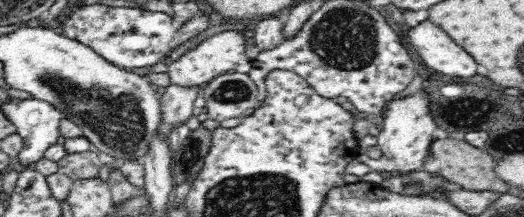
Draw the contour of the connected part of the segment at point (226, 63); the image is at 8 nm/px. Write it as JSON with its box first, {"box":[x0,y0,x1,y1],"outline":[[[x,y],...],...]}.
{"box":[168,30,252,85],"outline":[[[239,30],[223,31],[210,36],[191,51],[187,51],[185,55],[181,55],[179,59],[168,61],[170,80],[177,85],[205,85],[214,77],[223,75],[227,71],[248,73],[252,67],[252,60],[245,54],[248,41],[248,34]]]}

